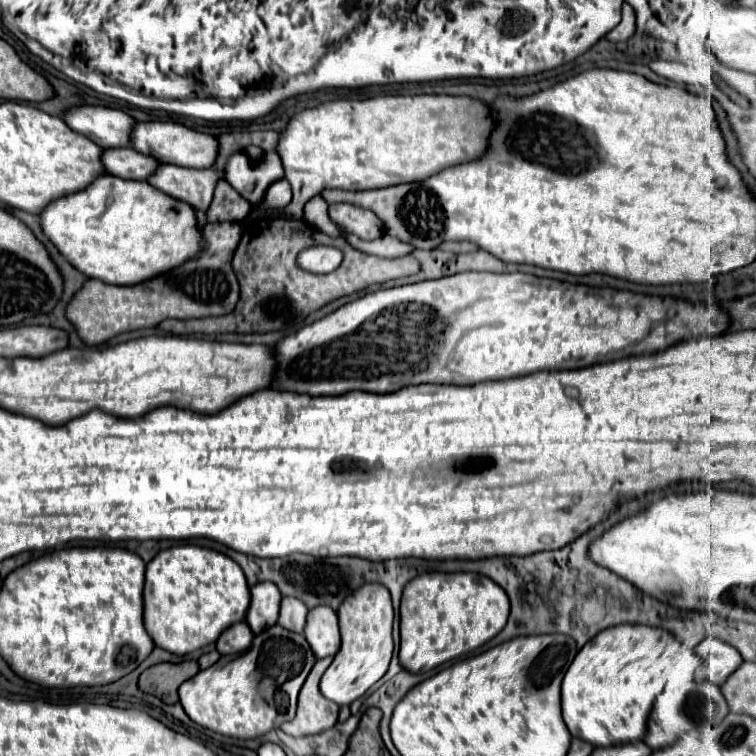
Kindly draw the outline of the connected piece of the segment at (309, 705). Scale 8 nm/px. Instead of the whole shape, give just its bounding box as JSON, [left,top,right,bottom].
[280,657,338,737]

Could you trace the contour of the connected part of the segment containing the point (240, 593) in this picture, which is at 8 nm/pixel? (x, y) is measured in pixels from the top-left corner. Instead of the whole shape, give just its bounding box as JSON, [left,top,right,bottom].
[144,545,250,655]

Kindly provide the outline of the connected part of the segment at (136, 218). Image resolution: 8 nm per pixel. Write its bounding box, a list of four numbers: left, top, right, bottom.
[38,175,202,285]

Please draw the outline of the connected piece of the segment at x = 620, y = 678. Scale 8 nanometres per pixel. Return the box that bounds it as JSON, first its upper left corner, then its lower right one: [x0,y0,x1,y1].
[562,625,682,747]

